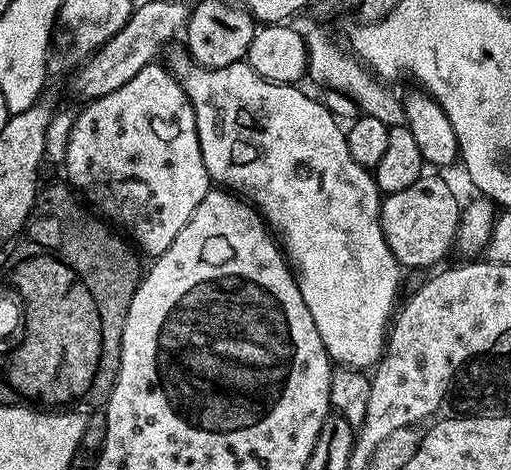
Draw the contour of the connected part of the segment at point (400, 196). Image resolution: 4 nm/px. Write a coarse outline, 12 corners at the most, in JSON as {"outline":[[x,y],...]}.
{"outline":[[423,175],[381,203],[397,264],[425,269],[451,253],[462,202]]}

